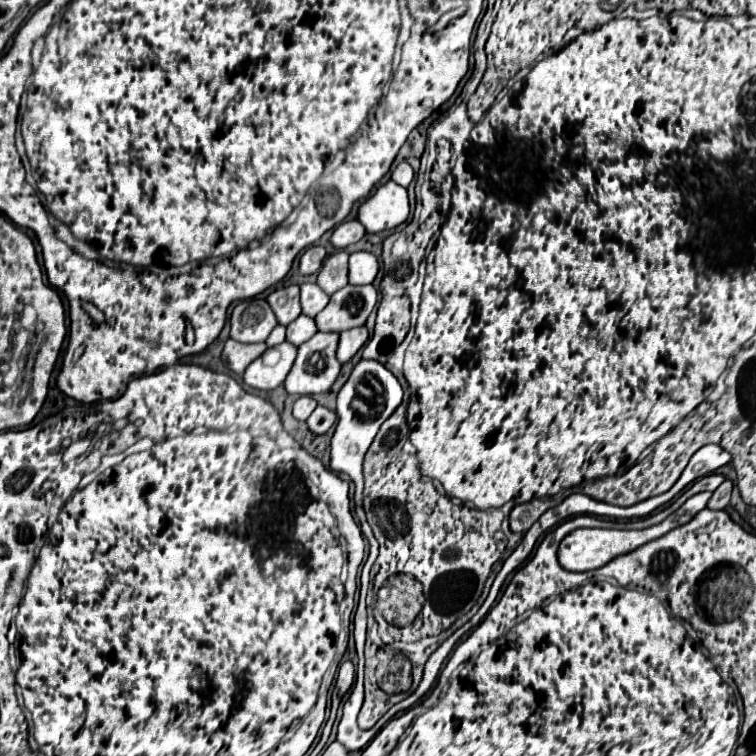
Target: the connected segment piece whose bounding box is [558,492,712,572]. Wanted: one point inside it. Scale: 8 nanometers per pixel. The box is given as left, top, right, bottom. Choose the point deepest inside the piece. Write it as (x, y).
(585, 549)

